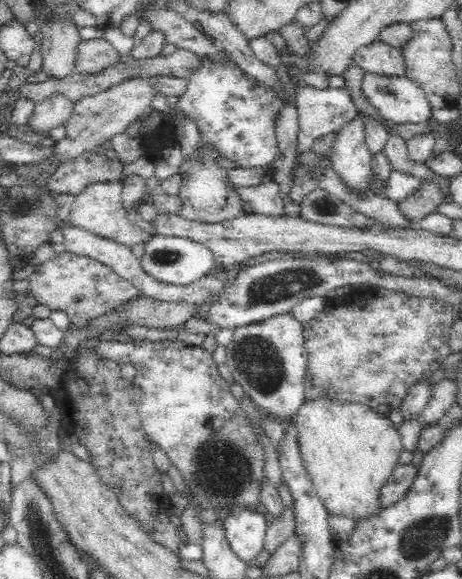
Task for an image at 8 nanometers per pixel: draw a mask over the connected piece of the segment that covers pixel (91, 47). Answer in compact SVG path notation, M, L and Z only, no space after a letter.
M104 38L81 40L74 69L81 74L101 73L110 65L117 64L119 55Z

